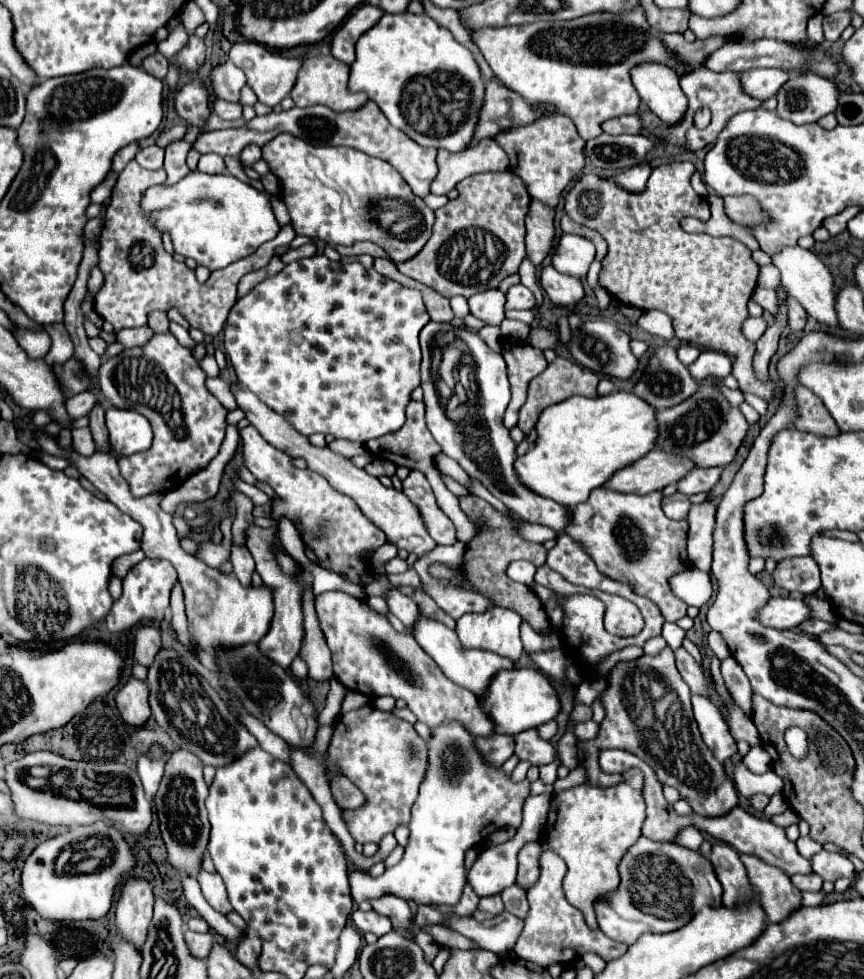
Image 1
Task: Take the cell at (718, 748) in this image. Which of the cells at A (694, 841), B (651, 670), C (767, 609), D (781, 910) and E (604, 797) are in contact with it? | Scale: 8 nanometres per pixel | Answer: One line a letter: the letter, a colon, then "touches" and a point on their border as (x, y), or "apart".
A: apart
B: touches (701, 733)
C: apart
D: apart
E: apart

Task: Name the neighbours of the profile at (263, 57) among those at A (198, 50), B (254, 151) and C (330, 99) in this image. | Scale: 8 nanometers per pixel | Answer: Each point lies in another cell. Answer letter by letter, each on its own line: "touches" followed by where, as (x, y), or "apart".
A: apart
B: apart
C: touches (297, 75)

